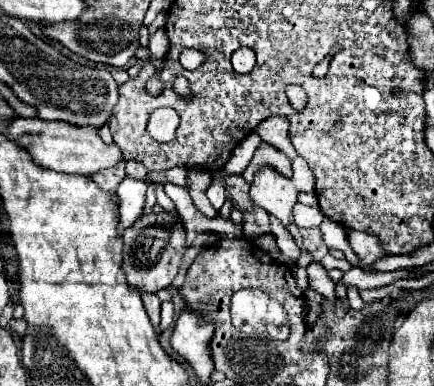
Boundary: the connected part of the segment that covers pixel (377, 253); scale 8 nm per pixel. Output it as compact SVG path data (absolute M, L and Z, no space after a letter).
M347 230L347 240L349 240L351 248L361 256L361 264L367 270L377 258L381 258L385 252L379 246L377 236L373 234L365 234L355 230Z

